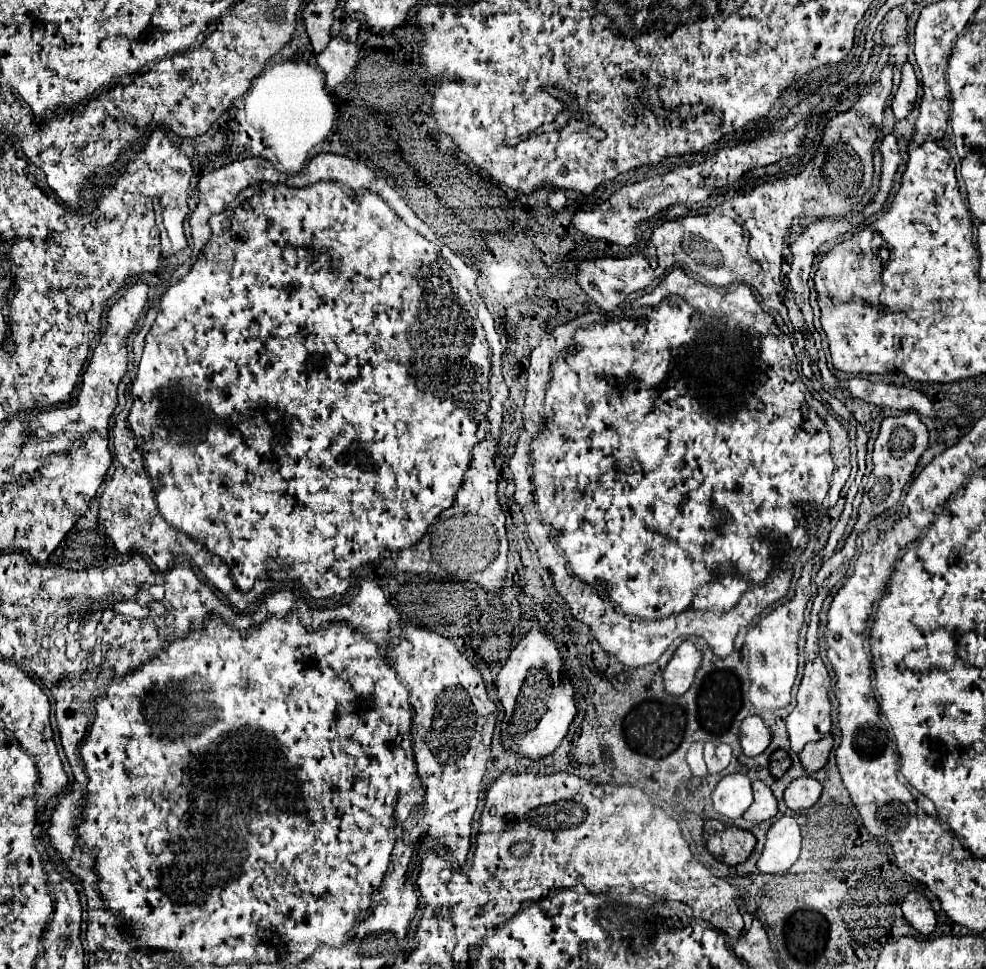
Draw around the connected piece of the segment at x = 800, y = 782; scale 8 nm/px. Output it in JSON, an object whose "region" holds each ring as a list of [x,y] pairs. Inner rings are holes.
{"region":[[[799,777],[791,781],[791,785],[785,791],[785,803],[789,809],[809,809],[813,807],[821,797],[821,783],[813,777]]]}

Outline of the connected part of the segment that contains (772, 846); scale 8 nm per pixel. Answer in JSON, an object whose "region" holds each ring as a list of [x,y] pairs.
{"region":[[[781,817],[767,833],[767,843],[757,861],[757,869],[761,873],[783,873],[799,859],[799,851],[801,829],[795,817]]]}

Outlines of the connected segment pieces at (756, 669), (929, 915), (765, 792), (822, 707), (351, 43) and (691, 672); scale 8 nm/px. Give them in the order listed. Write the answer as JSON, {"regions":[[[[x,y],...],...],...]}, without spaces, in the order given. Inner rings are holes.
{"regions":[[[[815,559],[804,565],[801,579],[797,581],[795,595],[789,603],[781,603],[771,613],[763,615],[757,627],[749,629],[747,633],[747,647],[749,647],[749,677],[751,677],[751,703],[761,711],[775,711],[787,707],[791,701],[791,687],[797,677],[797,639],[803,627],[803,611],[811,597],[811,573]]],[[[909,891],[901,903],[903,909],[903,917],[921,933],[921,935],[929,935],[933,933],[937,919],[935,919],[935,911],[931,907],[931,901],[919,893],[919,891]]],[[[753,781],[753,795],[755,795],[755,801],[745,811],[743,817],[753,823],[773,819],[777,815],[777,799],[775,799],[773,791],[763,781]]],[[[805,653],[805,671],[797,691],[797,707],[787,717],[787,733],[793,751],[801,751],[807,743],[823,739],[831,731],[831,699],[829,699],[831,677],[819,653]]],[[[351,21],[345,29],[331,39],[329,47],[317,55],[317,65],[325,73],[327,89],[343,83],[355,67],[359,55],[359,29],[361,21]]],[[[689,639],[683,641],[663,671],[665,689],[671,695],[683,695],[691,687],[691,681],[695,681],[695,673],[699,671],[701,661],[701,649]]]]}

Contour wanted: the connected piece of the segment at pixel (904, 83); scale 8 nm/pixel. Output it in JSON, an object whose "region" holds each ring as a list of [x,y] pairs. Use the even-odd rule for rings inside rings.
{"region":[[[909,63],[903,65],[903,77],[901,77],[901,85],[893,97],[891,109],[895,113],[897,119],[905,119],[913,107],[915,107],[915,99],[917,99],[917,79],[915,79],[915,71]]]}

